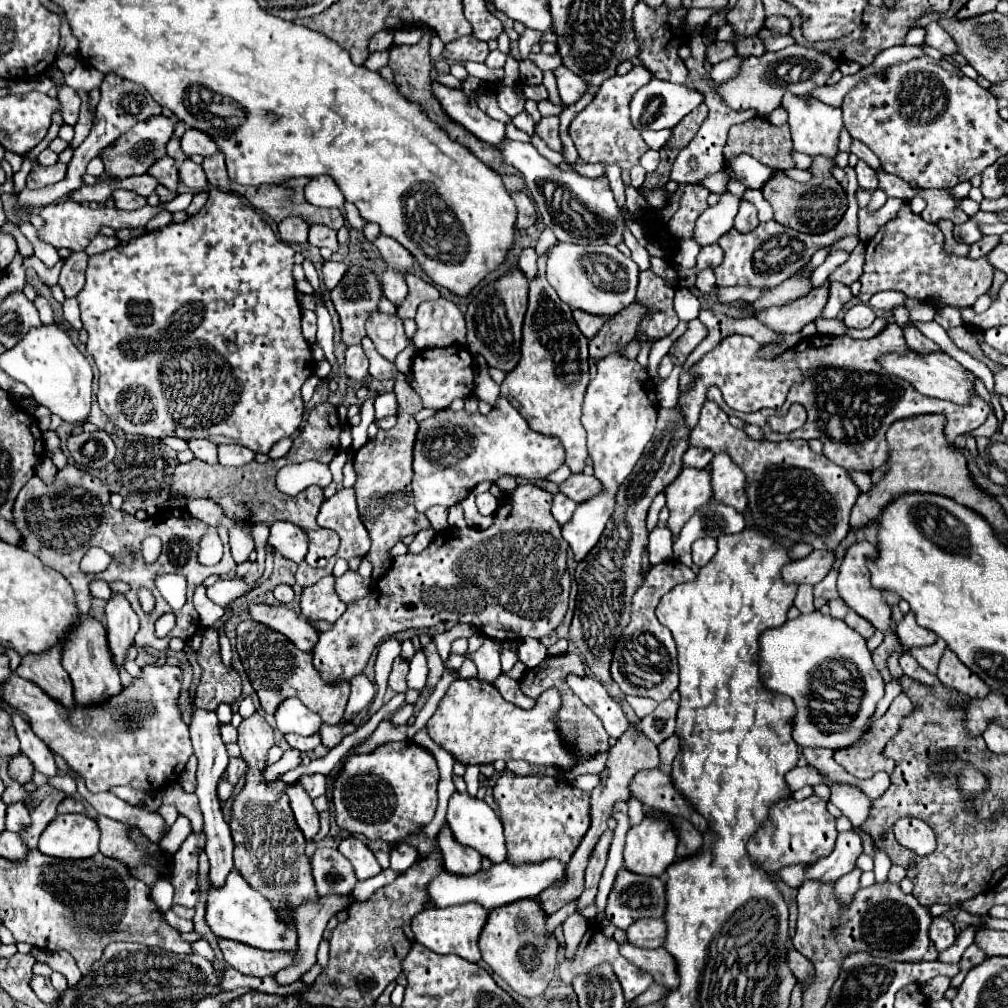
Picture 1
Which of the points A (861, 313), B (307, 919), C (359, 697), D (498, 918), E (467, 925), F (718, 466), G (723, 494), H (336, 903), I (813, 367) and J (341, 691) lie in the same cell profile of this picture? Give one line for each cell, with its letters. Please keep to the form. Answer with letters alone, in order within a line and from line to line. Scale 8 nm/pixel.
A
B H
C
D
E
F G
I
J

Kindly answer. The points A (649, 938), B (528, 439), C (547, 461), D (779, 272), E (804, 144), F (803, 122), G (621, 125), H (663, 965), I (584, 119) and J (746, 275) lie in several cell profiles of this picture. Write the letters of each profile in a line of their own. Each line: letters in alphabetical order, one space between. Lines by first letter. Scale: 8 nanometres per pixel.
A
B C
D J
E F
G I
H

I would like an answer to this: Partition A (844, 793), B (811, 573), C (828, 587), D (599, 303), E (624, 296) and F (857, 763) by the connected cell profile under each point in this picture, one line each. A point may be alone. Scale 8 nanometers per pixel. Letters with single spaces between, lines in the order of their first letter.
A
B
C
D E
F

